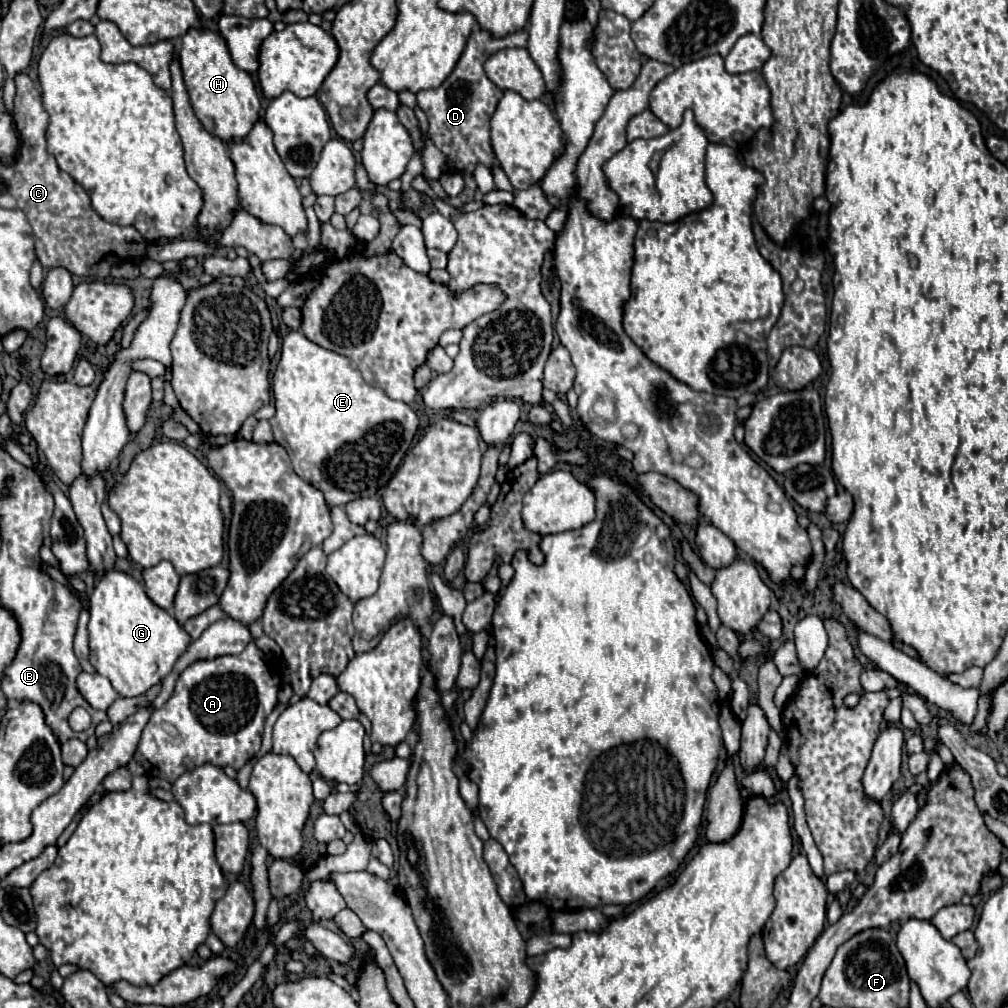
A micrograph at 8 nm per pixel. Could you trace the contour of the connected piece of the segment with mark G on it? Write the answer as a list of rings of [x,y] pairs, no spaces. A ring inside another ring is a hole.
[[[108,570],[90,596],[90,662],[110,678],[120,696],[142,696],[148,688],[162,682],[180,654],[192,642],[170,612],[154,606],[140,582],[122,570]]]

